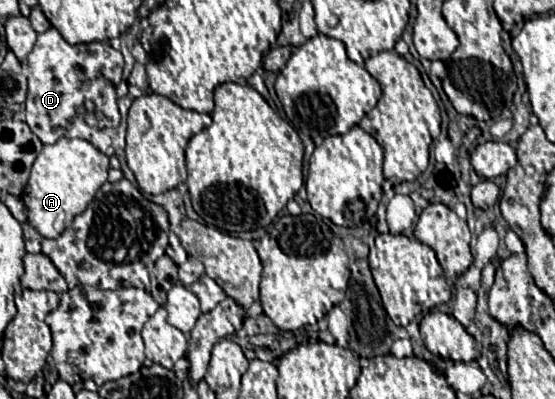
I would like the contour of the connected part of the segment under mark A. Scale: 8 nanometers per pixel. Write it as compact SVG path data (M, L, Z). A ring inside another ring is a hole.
M62 138L56 144L44 146L32 166L30 180L22 192L28 224L34 226L44 238L58 238L66 228L70 228L74 216L86 210L106 178L108 156L104 156L90 142L80 138Z

